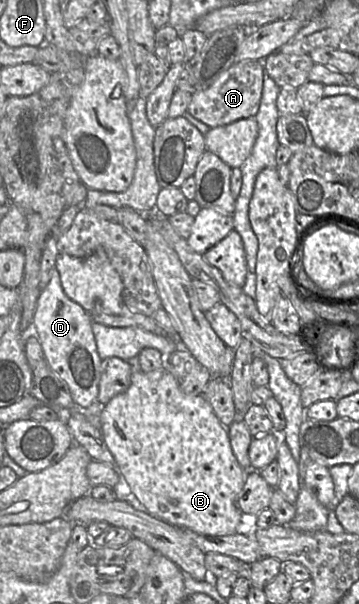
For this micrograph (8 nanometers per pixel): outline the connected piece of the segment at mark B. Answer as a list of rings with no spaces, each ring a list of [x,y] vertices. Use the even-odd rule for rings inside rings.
[[[165,367],[151,372],[134,368],[127,390],[104,405],[99,429],[116,461],[121,483],[128,486],[147,513],[180,529],[206,536],[231,535],[244,530],[245,517],[236,501],[244,486],[246,471],[233,453],[228,430],[205,397],[183,392]]]

